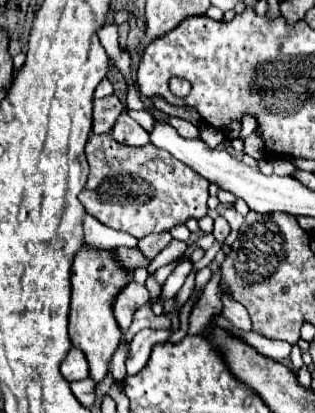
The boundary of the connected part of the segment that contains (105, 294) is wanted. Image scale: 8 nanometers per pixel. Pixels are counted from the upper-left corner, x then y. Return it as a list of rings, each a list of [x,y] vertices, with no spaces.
[[[83,244],[85,248],[75,254],[73,272],[71,272],[71,316],[69,316],[69,336],[73,346],[81,348],[89,362],[89,372],[95,382],[101,382],[107,374],[109,362],[123,338],[119,332],[119,324],[115,324],[115,316],[111,312],[111,300],[119,294],[119,288],[131,280],[131,272],[123,268],[109,250],[95,250]]]

